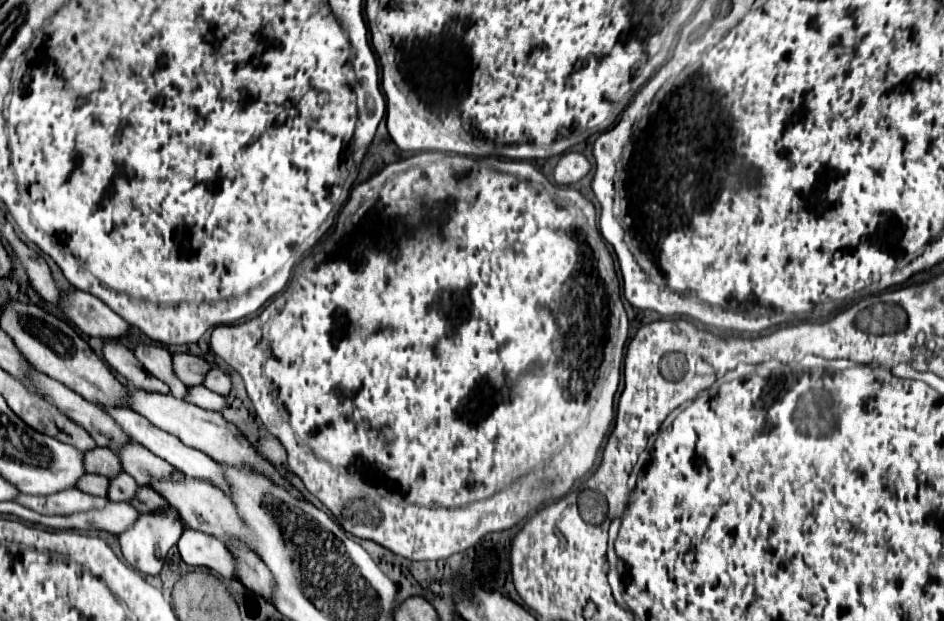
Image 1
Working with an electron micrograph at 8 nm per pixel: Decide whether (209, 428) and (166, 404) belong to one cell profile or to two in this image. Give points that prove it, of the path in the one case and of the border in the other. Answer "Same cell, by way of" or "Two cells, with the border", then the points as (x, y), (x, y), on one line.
Same cell, by way of (188, 422)

